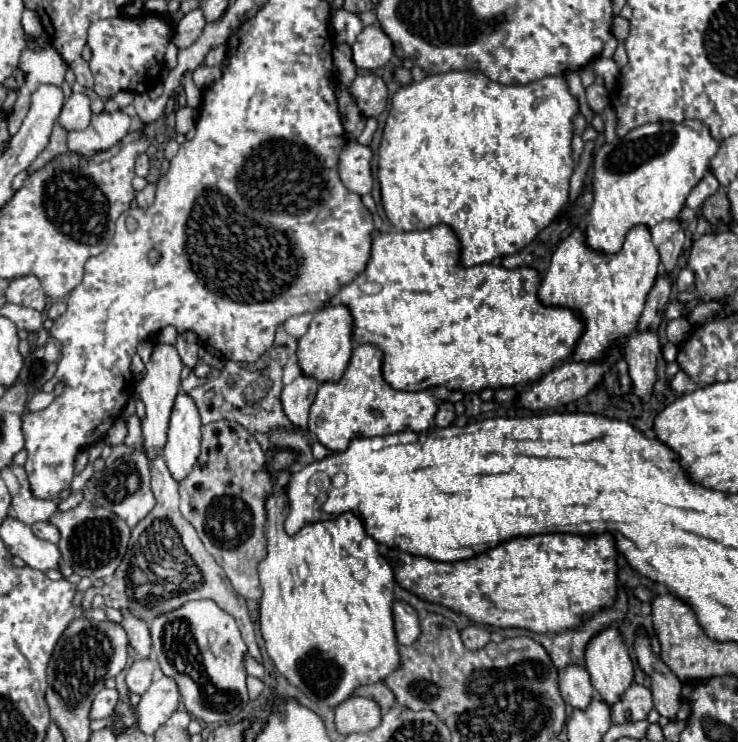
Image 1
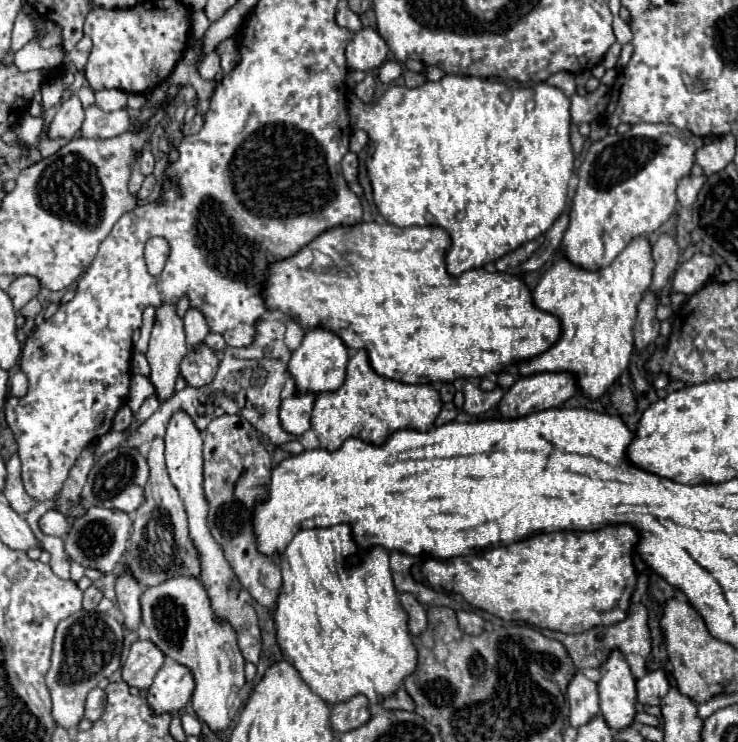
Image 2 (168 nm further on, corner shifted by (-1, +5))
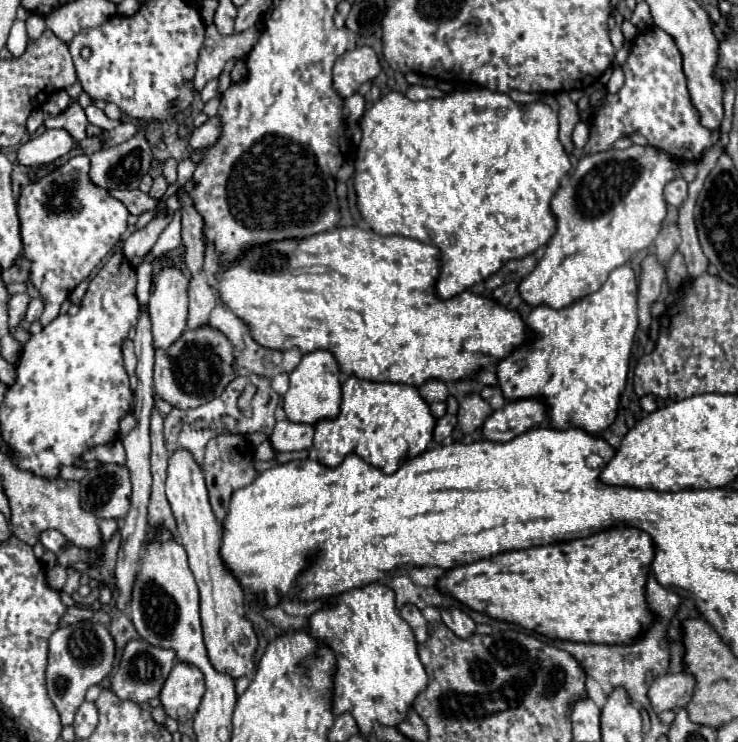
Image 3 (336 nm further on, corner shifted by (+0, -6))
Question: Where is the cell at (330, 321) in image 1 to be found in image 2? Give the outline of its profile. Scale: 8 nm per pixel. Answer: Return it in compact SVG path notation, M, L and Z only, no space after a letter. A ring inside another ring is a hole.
M314 328L314 332L306 332L300 348L292 352L288 364L288 374L296 382L296 394L320 394L338 390L346 376L348 356L348 348L338 336L334 336L334 332L326 332L324 328Z

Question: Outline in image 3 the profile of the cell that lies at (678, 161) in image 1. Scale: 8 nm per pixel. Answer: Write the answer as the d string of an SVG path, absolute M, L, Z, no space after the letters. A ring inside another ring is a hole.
M631 145L627 149L609 149L595 155L585 155L575 167L569 181L555 193L551 209L557 217L557 231L547 243L543 259L537 263L531 275L527 275L519 293L529 305L549 305L553 309L563 309L575 299L595 293L609 277L615 267L621 267L629 261L635 251L641 251L653 243L659 235L663 221L667 217L667 203L663 189L669 181L675 179L677 163L675 159L657 147L651 145Z

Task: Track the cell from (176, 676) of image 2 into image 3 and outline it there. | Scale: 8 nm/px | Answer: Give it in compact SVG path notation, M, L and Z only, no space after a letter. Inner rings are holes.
M175 663L161 689L159 699L169 717L175 721L187 721L195 715L203 693L203 673L189 663Z

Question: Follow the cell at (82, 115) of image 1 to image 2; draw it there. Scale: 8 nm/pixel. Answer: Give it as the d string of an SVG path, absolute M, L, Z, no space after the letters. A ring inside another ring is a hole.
M74 94L62 102L62 106L58 108L56 116L52 118L52 122L46 130L46 136L48 138L66 138L66 140L74 138L82 126L82 116L84 116L84 108L82 108L78 96Z

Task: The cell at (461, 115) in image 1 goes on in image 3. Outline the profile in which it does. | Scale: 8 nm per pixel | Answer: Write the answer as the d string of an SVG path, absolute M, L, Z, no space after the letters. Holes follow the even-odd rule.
M389 91L383 95L359 121L359 127L363 131L363 139L359 143L359 155L355 161L355 191L359 199L359 211L363 219L371 225L371 229L379 235L403 235L411 239L419 239L423 243L431 243L439 247L441 251L441 273L435 285L435 291L441 299L449 299L459 295L461 291L473 287L475 283L485 281L489 275L497 273L501 265L505 265L511 259L523 259L525 255L533 253L535 249L543 247L557 229L557 219L553 219L553 211L549 207L553 195L557 193L557 187L561 179L569 173L571 161L559 141L559 117L547 103L529 103L519 105L505 93L493 93L493 91L455 91L447 93L441 99L427 99L427 101L409 101L405 95Z

